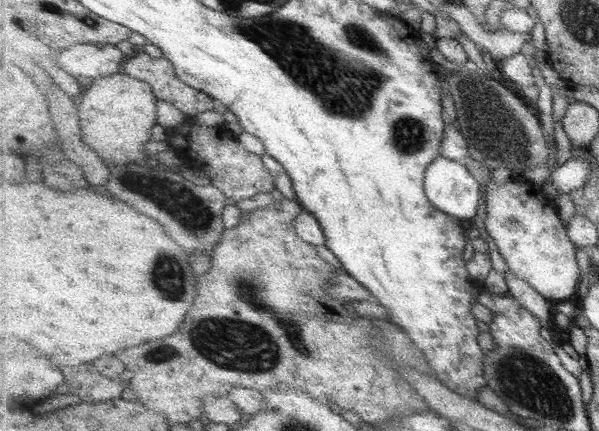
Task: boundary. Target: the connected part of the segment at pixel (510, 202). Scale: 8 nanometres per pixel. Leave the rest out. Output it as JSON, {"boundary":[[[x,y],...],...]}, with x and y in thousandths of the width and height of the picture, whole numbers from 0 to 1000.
{"boundary":[[[871,408],[843,425],[828,425],[818,413],[808,429],[811,527],[851,624],[923,703],[962,698],[972,654],[965,573],[950,548],[950,527],[935,506],[927,471],[905,429],[886,425]]]}

